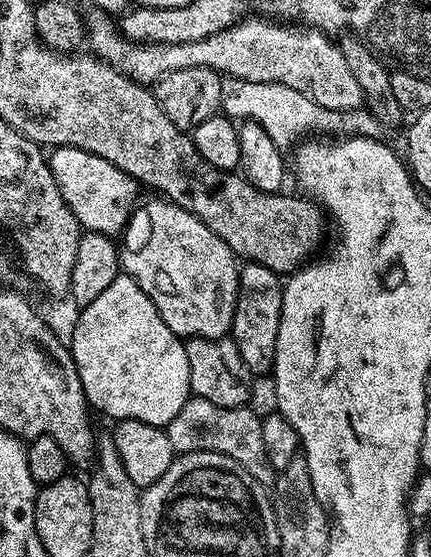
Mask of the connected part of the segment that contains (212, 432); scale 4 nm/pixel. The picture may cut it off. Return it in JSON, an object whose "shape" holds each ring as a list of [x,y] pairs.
{"shape":[[[192,396],[184,400],[181,410],[175,413],[174,419],[165,428],[177,453],[211,450],[227,454],[242,463],[249,475],[253,475],[264,487],[269,487],[274,484],[277,471],[273,459],[271,461],[269,457],[270,448],[263,440],[262,418],[250,409],[248,406],[227,409],[207,399]]]}

